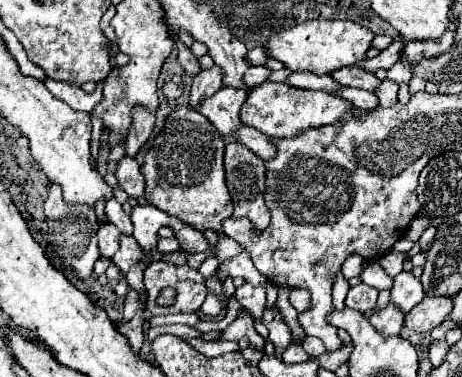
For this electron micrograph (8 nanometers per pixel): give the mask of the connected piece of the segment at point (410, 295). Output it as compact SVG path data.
M400 272L394 278L392 286L392 304L396 304L402 312L410 312L424 298L422 284L410 272Z

